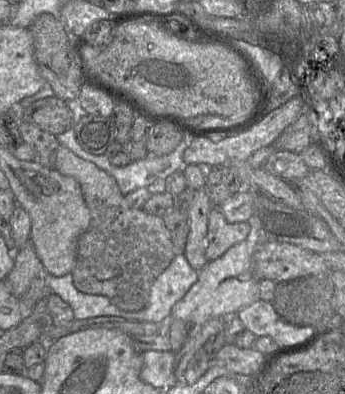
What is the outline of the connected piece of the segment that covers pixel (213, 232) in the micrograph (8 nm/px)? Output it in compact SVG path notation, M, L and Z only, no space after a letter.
M212 205L208 215L205 257L208 262L221 257L233 245L244 241L250 232L248 222L229 223L219 205Z

